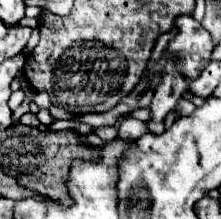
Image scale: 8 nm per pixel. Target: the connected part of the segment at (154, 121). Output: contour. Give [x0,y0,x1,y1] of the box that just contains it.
[148,60,188,134]

